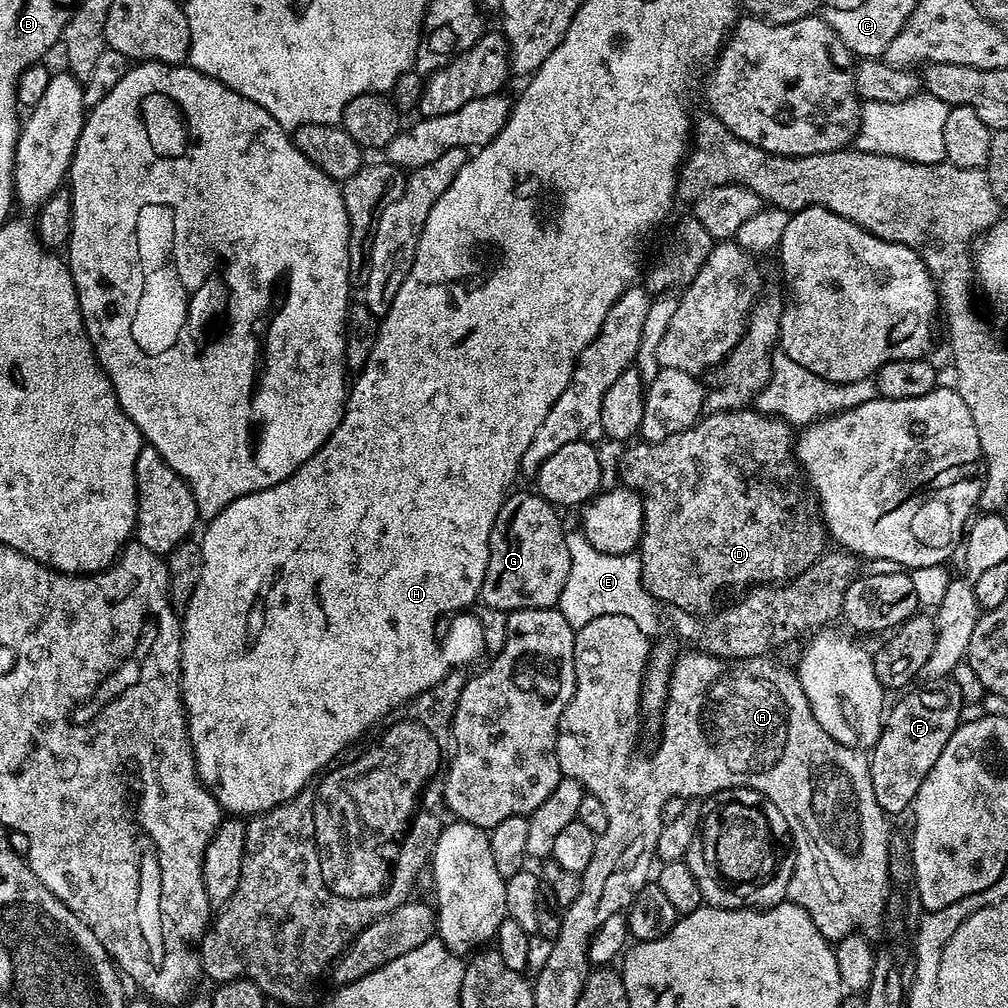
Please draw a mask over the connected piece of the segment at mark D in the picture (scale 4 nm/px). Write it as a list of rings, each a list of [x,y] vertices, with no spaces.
[[[751,407],[735,410],[716,410],[713,416],[705,415],[696,421],[692,428],[682,430],[678,434],[670,434],[657,444],[647,442],[633,443],[628,453],[620,460],[620,476],[623,487],[630,488],[639,494],[644,502],[644,533],[640,535],[638,555],[642,562],[642,578],[644,589],[648,591],[661,605],[680,608],[693,614],[707,613],[712,603],[719,598],[720,592],[727,588],[747,589],[749,586],[776,586],[781,582],[793,580],[815,564],[826,551],[826,529],[824,518],[820,514],[820,506],[816,493],[806,483],[801,469],[796,462],[794,451],[794,429],[785,420],[777,416],[767,416],[753,410]]]

